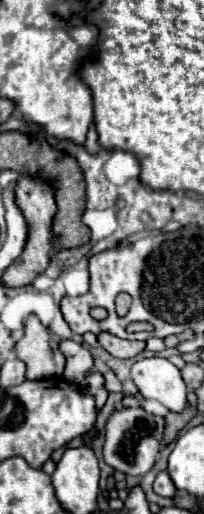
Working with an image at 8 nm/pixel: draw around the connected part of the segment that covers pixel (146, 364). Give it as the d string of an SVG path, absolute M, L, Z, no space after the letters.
M153 356L137 360L131 368L131 378L147 400L157 400L171 412L181 412L187 404L187 388L181 372L167 358Z

